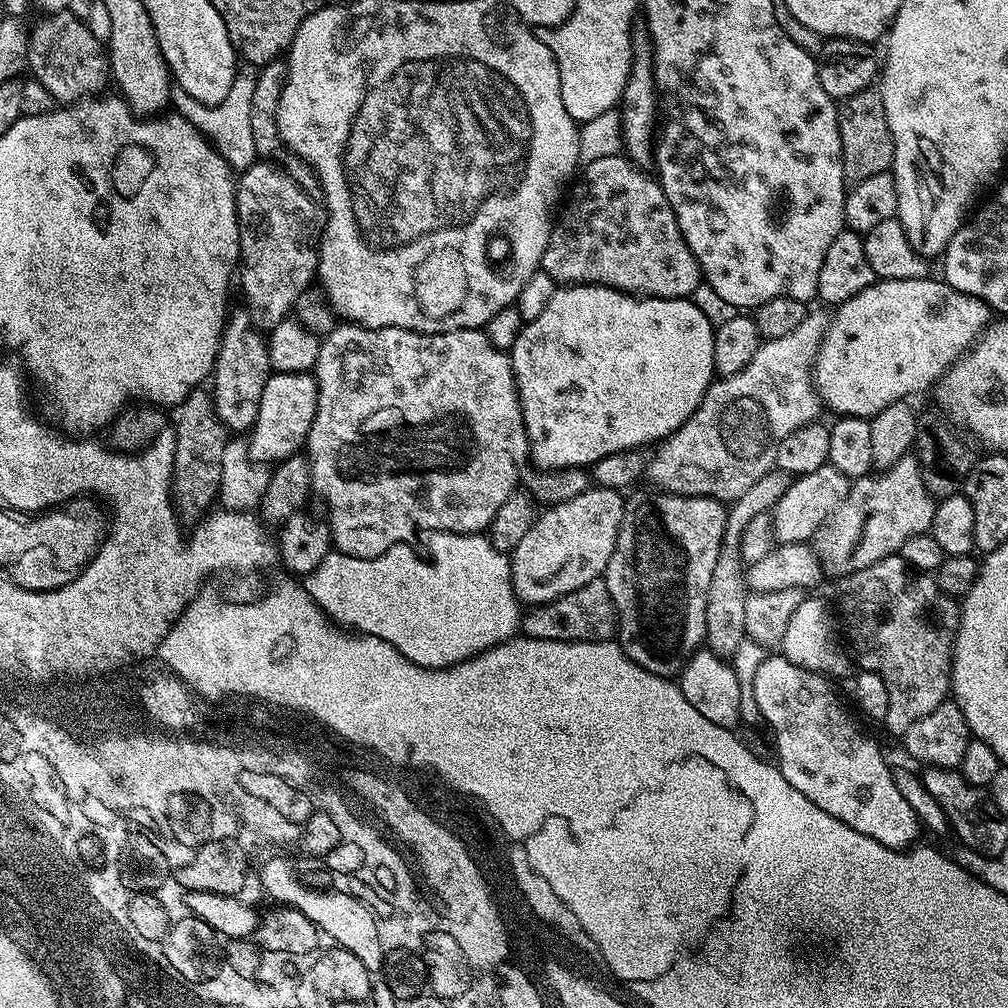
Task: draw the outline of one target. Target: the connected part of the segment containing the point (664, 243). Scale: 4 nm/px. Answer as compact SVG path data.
M627 155L611 156L610 158L598 158L598 162L590 162L583 165L578 179L571 185L570 195L567 197L568 209L564 213L559 213L558 219L553 223L550 242L546 242L546 250L542 254L540 267L550 278L554 278L557 285L575 286L578 284L600 284L603 288L619 288L622 292L627 292L633 296L641 298L651 298L654 300L683 300L691 297L692 292L702 283L700 267L696 261L696 256L690 250L690 246L682 238L678 222L674 218L674 210L662 190L659 179L647 176L645 169L641 165L633 164Z

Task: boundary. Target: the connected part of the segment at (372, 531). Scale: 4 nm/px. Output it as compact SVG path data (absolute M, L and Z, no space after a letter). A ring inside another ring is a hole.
M351 322L337 323L335 330L328 336L323 337L320 341L320 349L318 350L318 362L314 369L316 377L316 385L318 386L318 406L314 414L314 422L310 426L310 434L308 435L308 443L306 445L306 455L308 465L310 466L310 482L312 483L311 491L328 507L326 513L326 521L329 530L332 532L332 543L337 549L351 556L358 558L374 558L378 554L382 554L386 550L390 550L390 546L395 544L409 543L408 537L408 520L416 528L421 528L425 534L433 532L470 532L473 534L483 533L490 525L494 514L498 514L498 510L502 507L502 502L506 502L506 498L510 498L512 492L517 491L520 484L520 475L526 470L529 463L528 455L528 435L526 434L526 422L522 418L522 406L518 398L518 390L516 389L516 379L514 378L514 370L512 369L511 355L503 348L496 348L494 342L490 342L488 335L479 328L459 328L458 330L450 330L449 332L415 332L414 330L406 330L405 328L363 328L361 324Z

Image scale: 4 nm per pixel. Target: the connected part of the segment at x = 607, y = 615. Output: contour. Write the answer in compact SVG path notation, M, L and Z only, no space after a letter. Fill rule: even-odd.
M603 578L586 582L570 594L562 594L549 604L529 607L522 616L523 635L535 640L561 640L562 642L602 642L612 640L617 635L616 607L606 590Z

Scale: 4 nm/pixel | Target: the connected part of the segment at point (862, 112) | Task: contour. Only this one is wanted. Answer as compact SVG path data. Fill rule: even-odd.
M879 87L867 88L843 101L838 108L838 126L840 127L840 157L845 181L857 184L870 178L870 174L887 172L891 169L894 142L890 134L890 126L886 122L886 106Z

